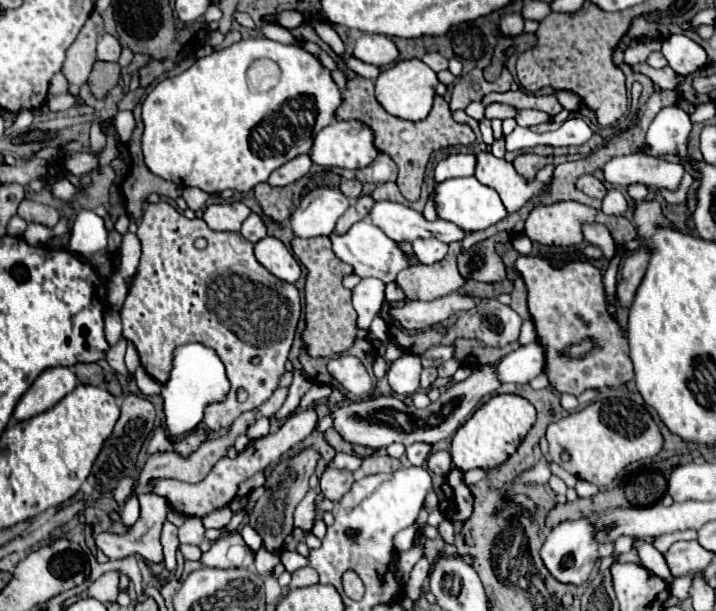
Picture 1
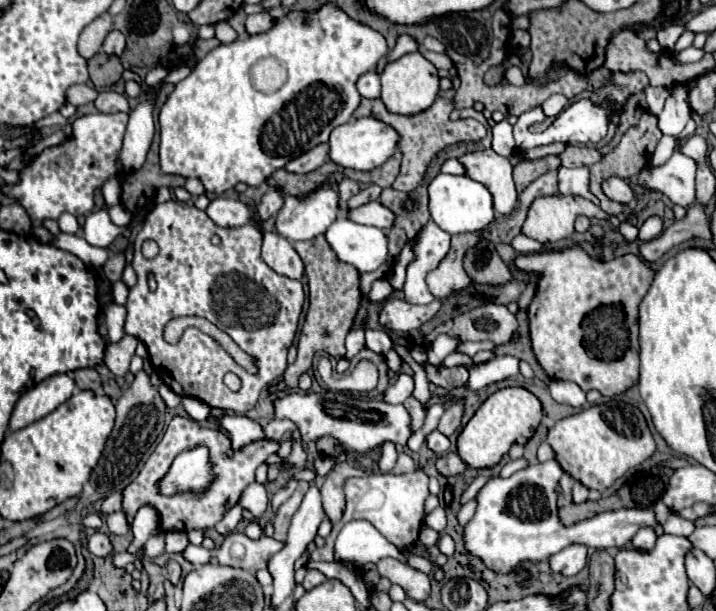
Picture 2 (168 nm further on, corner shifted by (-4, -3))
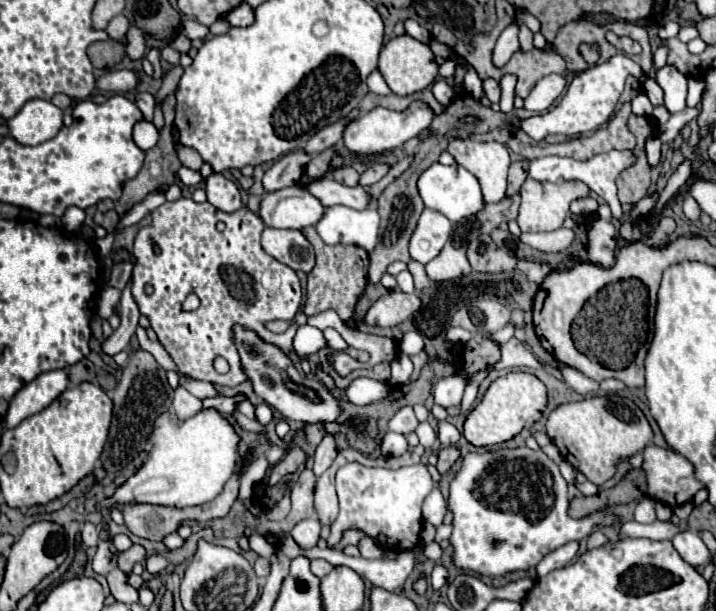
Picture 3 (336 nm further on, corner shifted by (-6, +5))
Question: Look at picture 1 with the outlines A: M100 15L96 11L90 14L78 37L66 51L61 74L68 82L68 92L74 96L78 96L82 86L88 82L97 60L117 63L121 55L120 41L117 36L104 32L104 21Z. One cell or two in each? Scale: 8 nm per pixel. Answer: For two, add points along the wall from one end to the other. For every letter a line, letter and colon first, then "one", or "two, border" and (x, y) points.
A: two, border (104, 32), (96, 42), (97, 59)

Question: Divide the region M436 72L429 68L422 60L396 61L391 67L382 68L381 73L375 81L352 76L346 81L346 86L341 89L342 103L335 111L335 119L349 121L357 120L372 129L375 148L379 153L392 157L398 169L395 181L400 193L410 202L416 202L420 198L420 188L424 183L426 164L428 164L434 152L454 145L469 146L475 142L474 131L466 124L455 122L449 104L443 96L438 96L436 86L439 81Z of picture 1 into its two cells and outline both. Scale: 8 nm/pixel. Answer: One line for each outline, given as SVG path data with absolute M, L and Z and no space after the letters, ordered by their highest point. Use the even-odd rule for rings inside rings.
M422 60L396 61L391 67L382 68L381 73L375 80L375 96L382 108L403 120L418 122L424 120L433 108L436 86L439 81L436 72L429 68Z
M352 76L346 81L346 86L340 91L342 103L335 111L335 119L349 121L357 120L372 129L375 148L379 153L392 157L398 169L395 181L400 193L410 202L416 202L420 198L420 188L424 183L426 164L428 164L434 152L454 145L469 146L475 142L474 131L466 124L455 122L449 104L443 96L436 95L430 114L419 120L411 122L386 112L375 96L375 81Z

